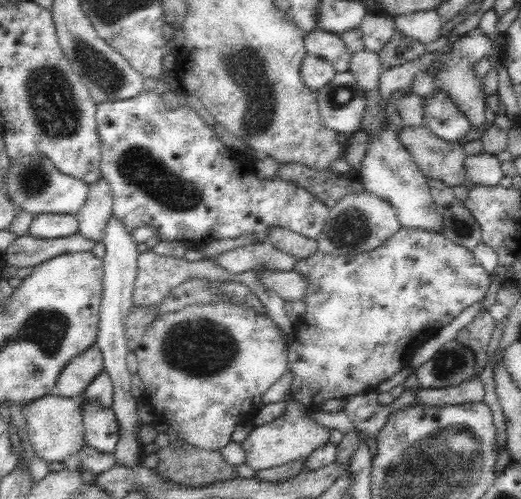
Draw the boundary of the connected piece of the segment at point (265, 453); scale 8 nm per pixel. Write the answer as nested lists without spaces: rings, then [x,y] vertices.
[[[402,226],[385,243],[372,250],[360,252],[360,254],[355,254],[351,257],[324,254],[322,251],[317,250],[309,257],[297,259],[293,269],[298,274],[301,274],[305,278],[305,282],[307,282],[305,295],[303,296],[306,309],[304,314],[294,321],[294,334],[288,345],[288,365],[292,367],[291,371],[294,373],[294,382],[283,401],[286,402],[286,412],[282,416],[274,418],[272,422],[267,422],[260,426],[256,425],[249,435],[240,442],[247,455],[245,464],[256,472],[266,470],[266,468],[273,468],[274,466],[282,466],[282,464],[288,464],[288,462],[294,462],[298,458],[308,458],[320,446],[326,444],[329,441],[330,431],[312,419],[311,415],[315,413],[311,411],[312,408],[320,408],[327,399],[344,399],[354,394],[375,389],[382,382],[393,377],[396,372],[405,368],[405,363],[411,358],[414,350],[419,344],[426,341],[432,335],[432,332],[435,333],[442,326],[455,320],[462,313],[462,310],[466,310],[466,307],[472,306],[474,302],[485,298],[492,278],[490,273],[486,273],[486,269],[476,262],[473,251],[452,242],[442,233],[420,229],[420,227],[408,229]]]

